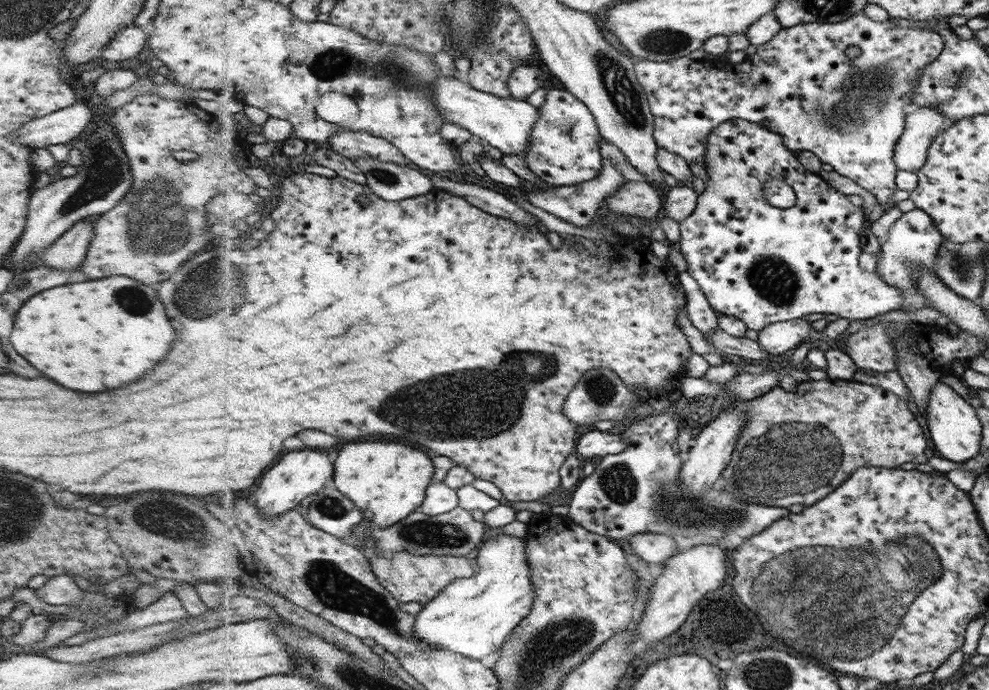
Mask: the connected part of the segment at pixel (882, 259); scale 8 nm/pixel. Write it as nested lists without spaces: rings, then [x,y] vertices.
[[[919,208],[904,212],[890,227],[886,241],[881,242],[881,255],[877,260],[876,272],[886,284],[898,288],[903,294],[905,299],[901,308],[897,308],[897,310],[902,309],[904,312],[912,310],[914,312],[926,306],[933,308],[932,301],[920,291],[920,285],[917,284],[917,270],[926,267],[937,275],[935,258],[943,240],[941,231],[933,221],[933,217]]]

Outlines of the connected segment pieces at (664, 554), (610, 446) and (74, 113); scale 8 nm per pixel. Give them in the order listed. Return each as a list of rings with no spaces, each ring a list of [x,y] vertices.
[[[641,532],[631,536],[629,542],[637,556],[646,562],[657,565],[663,565],[669,558],[680,552],[680,548],[676,546],[676,541],[666,534]]]
[[[591,427],[586,429],[577,446],[577,452],[582,457],[615,455],[622,452],[627,442],[619,435],[611,435],[608,431],[598,431]]]
[[[86,104],[63,108],[50,115],[34,119],[18,128],[16,142],[30,148],[44,148],[55,144],[66,144],[78,138],[92,121],[92,110]]]

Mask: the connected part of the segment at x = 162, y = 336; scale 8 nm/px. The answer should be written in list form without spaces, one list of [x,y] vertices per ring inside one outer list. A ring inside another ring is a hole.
[[[110,276],[38,292],[18,310],[10,340],[18,354],[60,386],[80,392],[102,392],[122,388],[156,368],[172,348],[174,328],[154,288],[127,276]]]

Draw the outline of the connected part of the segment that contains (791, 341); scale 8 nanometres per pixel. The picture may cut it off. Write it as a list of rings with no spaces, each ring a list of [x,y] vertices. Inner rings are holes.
[[[792,319],[770,324],[758,332],[760,346],[773,355],[799,347],[814,331],[808,319]]]

